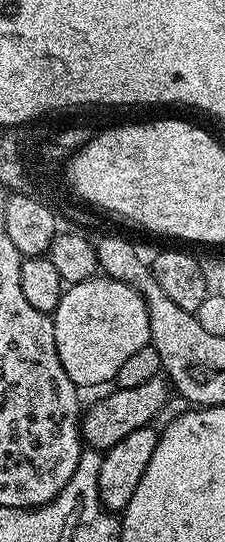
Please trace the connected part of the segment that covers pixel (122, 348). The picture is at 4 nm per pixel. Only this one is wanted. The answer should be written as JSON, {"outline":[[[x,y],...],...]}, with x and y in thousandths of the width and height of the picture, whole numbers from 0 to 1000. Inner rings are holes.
{"outline":[[[409,511],[302,524],[276,535],[271,554],[227,587],[262,666],[280,666],[298,696],[316,696],[351,718],[431,714],[444,707],[498,708],[564,659],[667,638],[644,552],[596,530],[524,515]]]}

